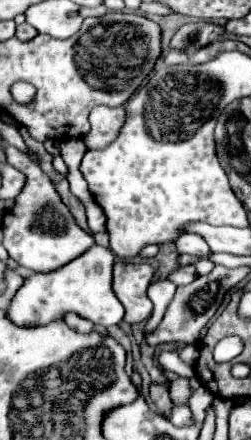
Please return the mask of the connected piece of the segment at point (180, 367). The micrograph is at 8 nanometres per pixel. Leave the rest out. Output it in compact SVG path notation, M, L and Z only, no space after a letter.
M162 351L157 357L157 361L167 371L174 372L180 377L191 378L192 375L195 376L194 367L183 362L173 351Z

